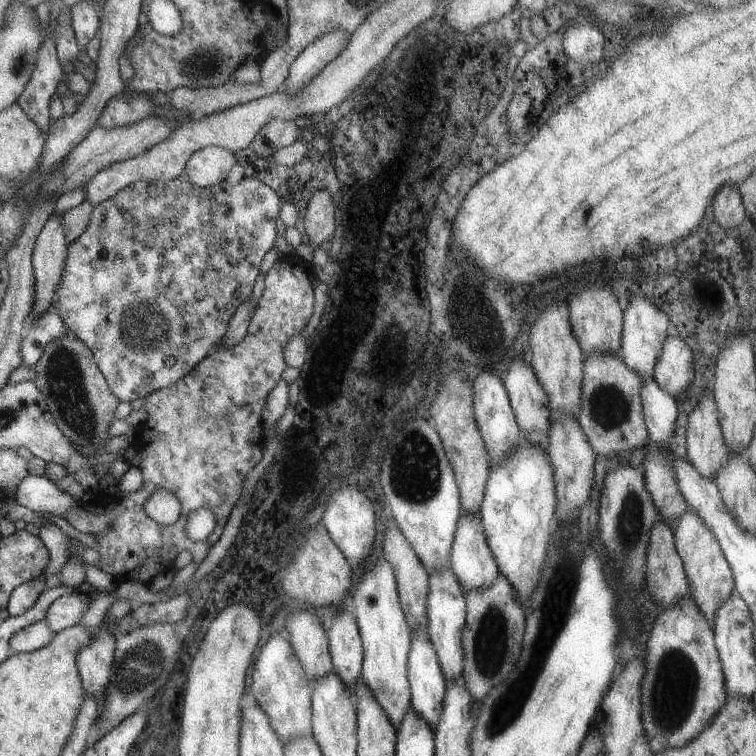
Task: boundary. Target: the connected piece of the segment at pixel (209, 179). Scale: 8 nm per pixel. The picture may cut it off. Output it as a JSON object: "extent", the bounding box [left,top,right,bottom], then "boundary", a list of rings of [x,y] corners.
{"extent":[187,146,237,187],"boundary":[[[208,146],[194,152],[187,161],[187,180],[198,187],[208,187],[226,181],[237,164],[235,154],[221,147]]]}

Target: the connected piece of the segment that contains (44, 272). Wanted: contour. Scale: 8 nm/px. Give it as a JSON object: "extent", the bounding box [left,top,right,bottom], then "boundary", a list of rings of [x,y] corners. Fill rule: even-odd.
{"extent":[30,214,68,318],"boundary":[[[52,214],[38,234],[31,257],[34,270],[34,306],[30,317],[40,318],[54,304],[54,290],[60,284],[68,256],[63,216]]]}

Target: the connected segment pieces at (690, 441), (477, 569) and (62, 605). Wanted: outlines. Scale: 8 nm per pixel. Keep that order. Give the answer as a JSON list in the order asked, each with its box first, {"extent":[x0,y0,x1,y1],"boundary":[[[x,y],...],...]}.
[{"extent":[686,391,729,479],"boundary":[[[706,391],[699,397],[686,424],[688,462],[708,479],[714,479],[729,452],[718,418],[717,402]]]},{"extent":[448,510,499,592],"boundary":[[[479,510],[476,513],[461,514],[459,517],[448,560],[451,570],[463,586],[464,592],[477,587],[488,587],[498,577],[499,569],[491,549],[488,547]]]},{"extent":[45,590,91,633],"boundary":[[[82,590],[60,596],[46,610],[45,620],[52,632],[60,633],[66,628],[80,624],[89,608],[91,597]]]}]

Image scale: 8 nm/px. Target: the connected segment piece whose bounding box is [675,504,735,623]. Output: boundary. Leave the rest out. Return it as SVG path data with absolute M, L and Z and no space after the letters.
M688 504L687 510L677 518L675 524L675 546L684 562L691 594L699 610L712 623L718 606L732 595L735 588L733 573L718 538Z

